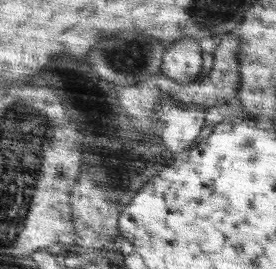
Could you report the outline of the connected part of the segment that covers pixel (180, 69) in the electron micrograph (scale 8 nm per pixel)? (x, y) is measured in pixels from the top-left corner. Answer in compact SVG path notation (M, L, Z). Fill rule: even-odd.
M182 38L167 46L161 64L161 74L177 83L195 82L202 72L202 51L195 39Z

